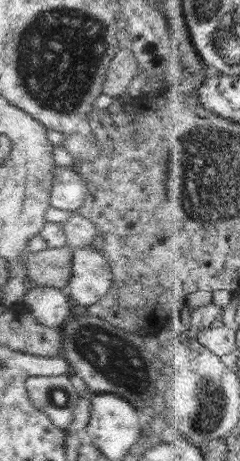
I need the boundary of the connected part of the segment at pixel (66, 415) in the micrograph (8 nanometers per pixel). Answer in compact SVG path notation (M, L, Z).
M69 373L62 375L30 376L25 379L25 386L29 395L29 400L48 417L58 427L66 430L73 422L74 410L76 409L80 395L75 390L69 378Z

